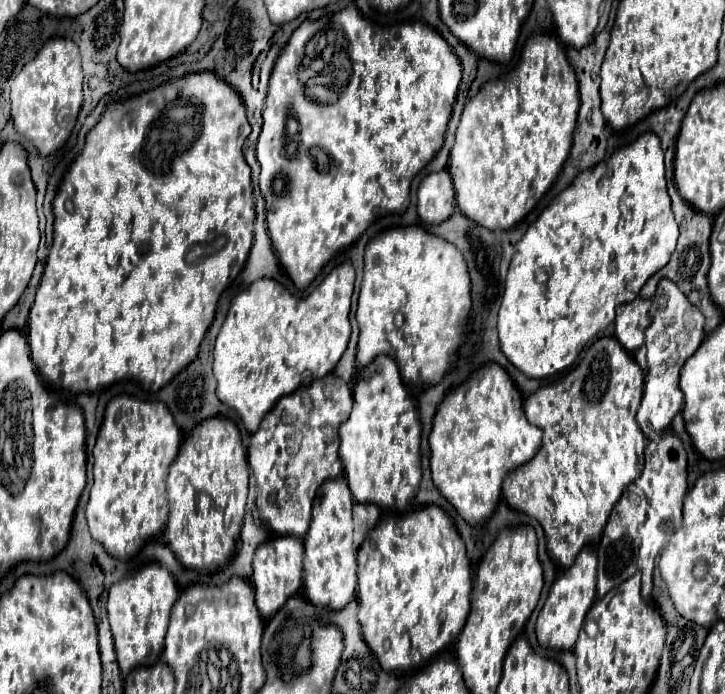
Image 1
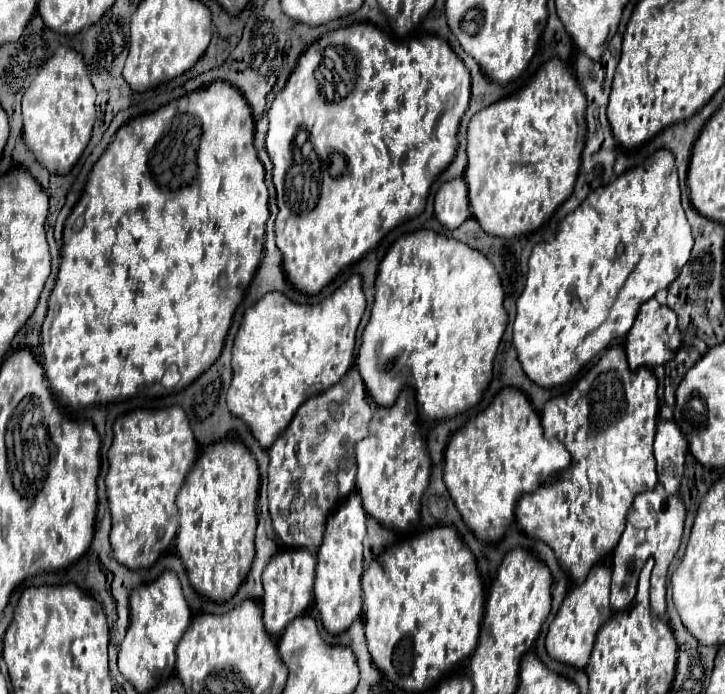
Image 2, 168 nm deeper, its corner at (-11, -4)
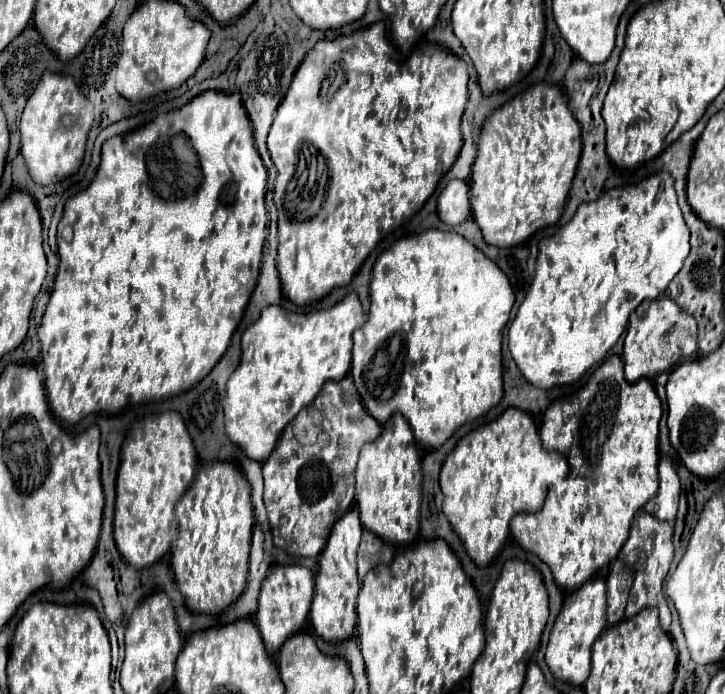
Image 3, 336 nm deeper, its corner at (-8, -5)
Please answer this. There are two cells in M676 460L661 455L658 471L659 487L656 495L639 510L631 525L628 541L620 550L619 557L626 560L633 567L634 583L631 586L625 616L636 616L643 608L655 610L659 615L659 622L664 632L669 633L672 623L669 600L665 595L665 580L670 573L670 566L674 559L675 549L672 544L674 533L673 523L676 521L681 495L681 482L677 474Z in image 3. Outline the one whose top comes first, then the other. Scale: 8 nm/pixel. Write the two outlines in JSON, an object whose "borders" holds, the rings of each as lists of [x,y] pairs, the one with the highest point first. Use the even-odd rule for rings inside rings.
{"borders":[[[[661,455],[658,471],[659,487],[656,495],[644,504],[644,512],[662,524],[673,524],[676,521],[681,495],[681,482],[677,474],[676,460]]],[[[638,511],[631,525],[628,541],[620,550],[619,557],[626,560],[633,567],[634,583],[631,586],[625,616],[636,616],[643,608],[655,610],[659,615],[659,622],[664,632],[669,633],[672,623],[669,600],[665,595],[665,580],[670,573],[670,566],[674,559],[675,549],[672,544],[674,528],[672,524],[662,524],[644,512]]]]}

